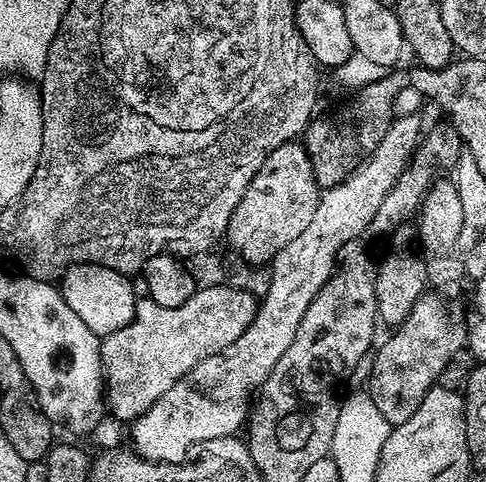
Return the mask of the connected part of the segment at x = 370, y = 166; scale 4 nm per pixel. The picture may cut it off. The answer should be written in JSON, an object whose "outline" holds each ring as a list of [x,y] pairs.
{"outline":[[[404,114],[395,117],[390,123],[388,132],[384,132],[384,140],[374,149],[374,153],[363,161],[362,165],[346,178],[339,186],[332,186],[321,191],[316,208],[316,216],[308,223],[308,228],[280,248],[274,261],[269,263],[268,270],[274,275],[270,278],[270,287],[266,290],[266,299],[261,299],[257,307],[254,319],[250,321],[250,327],[228,348],[200,360],[196,368],[192,368],[180,380],[160,396],[140,417],[134,419],[130,438],[134,441],[133,453],[139,458],[147,458],[150,462],[185,462],[188,455],[195,448],[201,447],[202,443],[217,438],[228,438],[239,433],[238,429],[245,427],[248,415],[252,410],[252,395],[266,381],[280,361],[280,356],[288,352],[288,344],[292,344],[292,336],[296,336],[296,328],[300,328],[300,320],[304,320],[304,312],[308,312],[308,304],[324,288],[324,284],[336,273],[336,263],[343,250],[347,246],[357,243],[363,233],[369,231],[372,224],[372,216],[380,212],[380,204],[384,204],[384,196],[392,192],[396,180],[406,171],[411,158],[414,157],[420,139],[424,134],[421,117],[418,114]]]}

